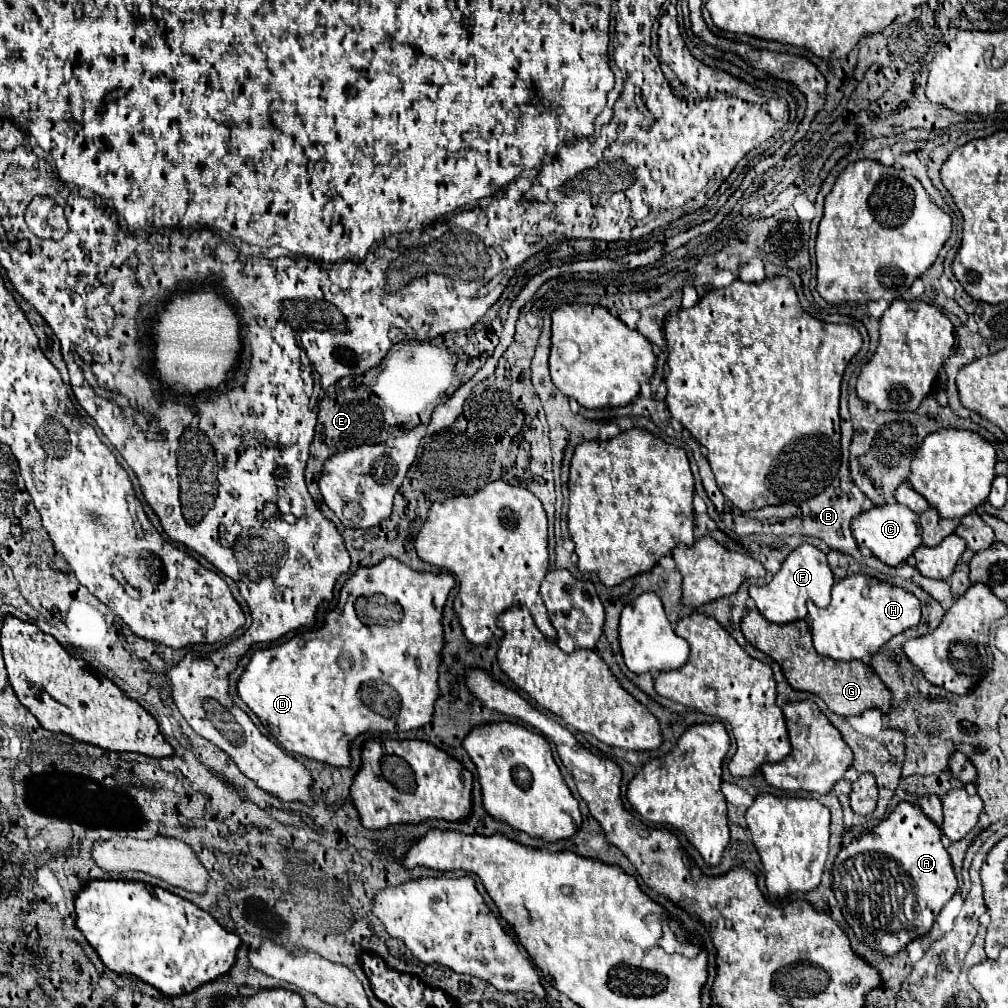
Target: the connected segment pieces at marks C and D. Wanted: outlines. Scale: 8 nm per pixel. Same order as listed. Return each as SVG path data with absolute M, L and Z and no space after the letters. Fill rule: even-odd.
M898 502L872 506L870 510L866 510L866 514L856 516L852 522L852 534L860 546L870 548L874 556L880 558L888 566L898 566L906 562L906 558L912 556L918 546L922 546L922 536L918 530L918 516L906 506L900 506Z
M384 558L382 562L374 566L362 566L358 568L342 586L338 604L332 610L326 610L324 624L316 630L308 630L302 634L296 634L292 640L280 646L272 646L268 650L258 650L252 654L246 670L242 672L236 688L242 702L260 718L260 722L268 728L268 732L284 746L286 752L296 752L312 760L320 760L332 766L348 766L350 754L348 744L362 732L406 732L412 728L420 728L430 722L434 700L436 700L436 670L440 664L440 650L444 646L442 640L442 608L444 602L454 588L454 578L450 574L422 574L416 572L402 562L394 558Z

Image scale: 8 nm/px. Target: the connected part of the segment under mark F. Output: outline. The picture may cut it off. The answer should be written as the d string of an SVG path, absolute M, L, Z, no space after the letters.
M802 544L788 554L788 558L782 562L780 572L768 584L750 586L750 598L756 602L756 608L768 622L788 624L788 622L806 618L808 600L814 600L816 606L822 606L822 608L828 606L832 586L834 586L834 578L826 562L826 554L810 544Z

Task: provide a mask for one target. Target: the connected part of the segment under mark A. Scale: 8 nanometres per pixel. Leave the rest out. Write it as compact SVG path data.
M900 802L876 828L840 850L840 854L844 850L876 850L876 858L874 854L870 858L836 858L832 868L832 890L844 920L870 950L894 956L908 942L928 934L942 906L956 892L958 882L940 836L940 828L918 806Z

